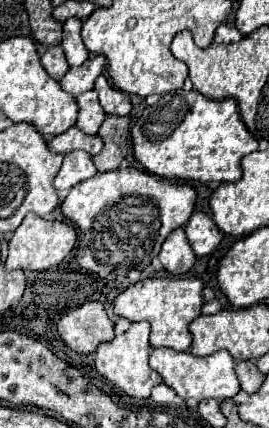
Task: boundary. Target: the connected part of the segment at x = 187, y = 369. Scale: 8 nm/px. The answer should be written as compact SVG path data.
M154 348L150 352L150 368L156 370L162 376L164 384L170 386L182 400L214 398L222 402L234 398L240 392L240 384L234 374L234 360L226 350L220 350L206 358L196 358L190 352L176 352L172 348Z

